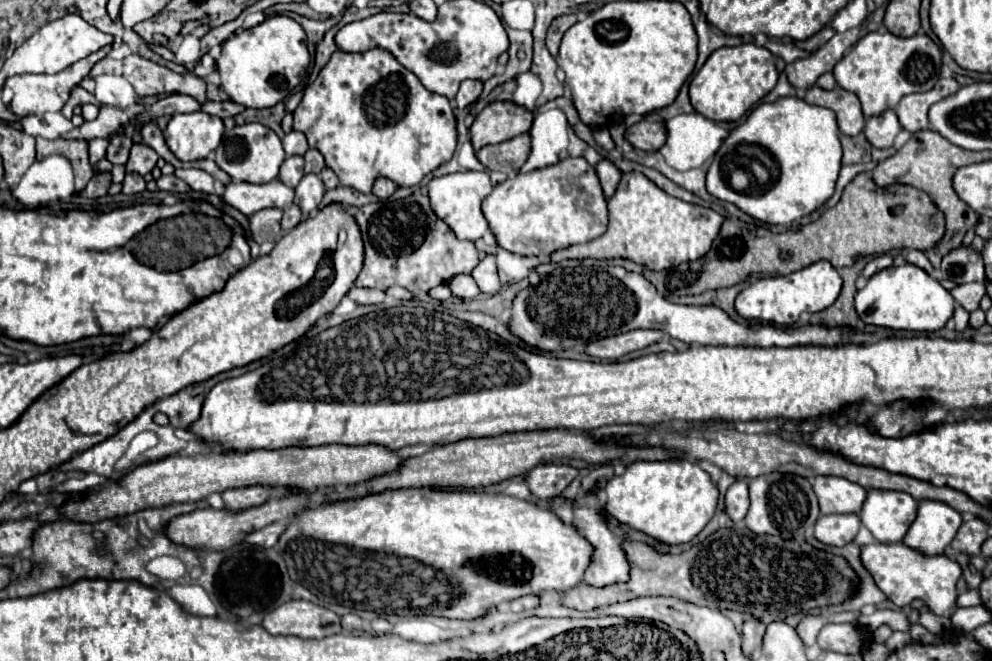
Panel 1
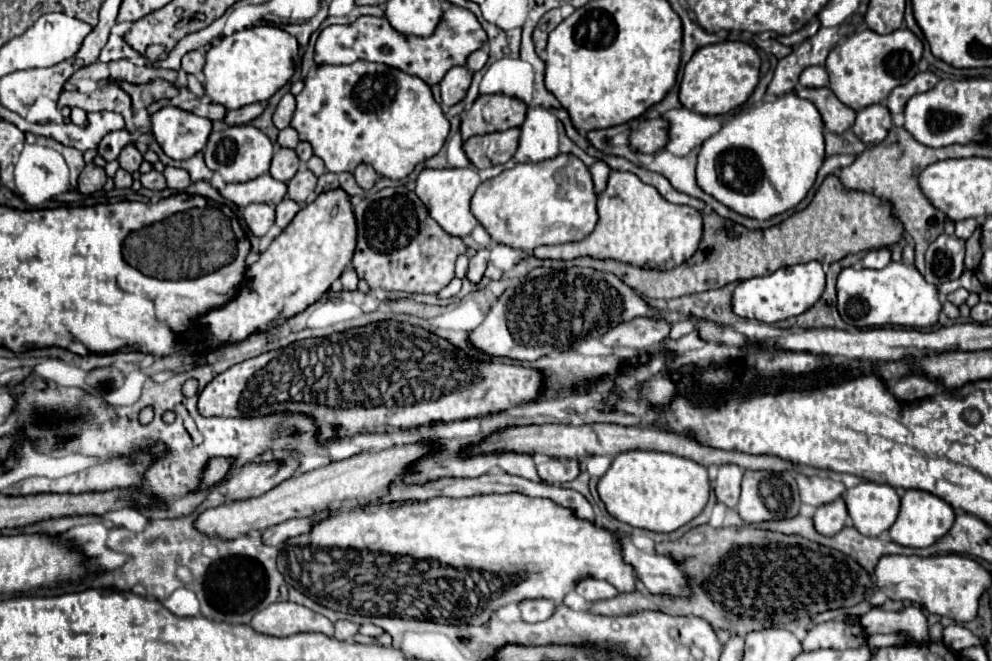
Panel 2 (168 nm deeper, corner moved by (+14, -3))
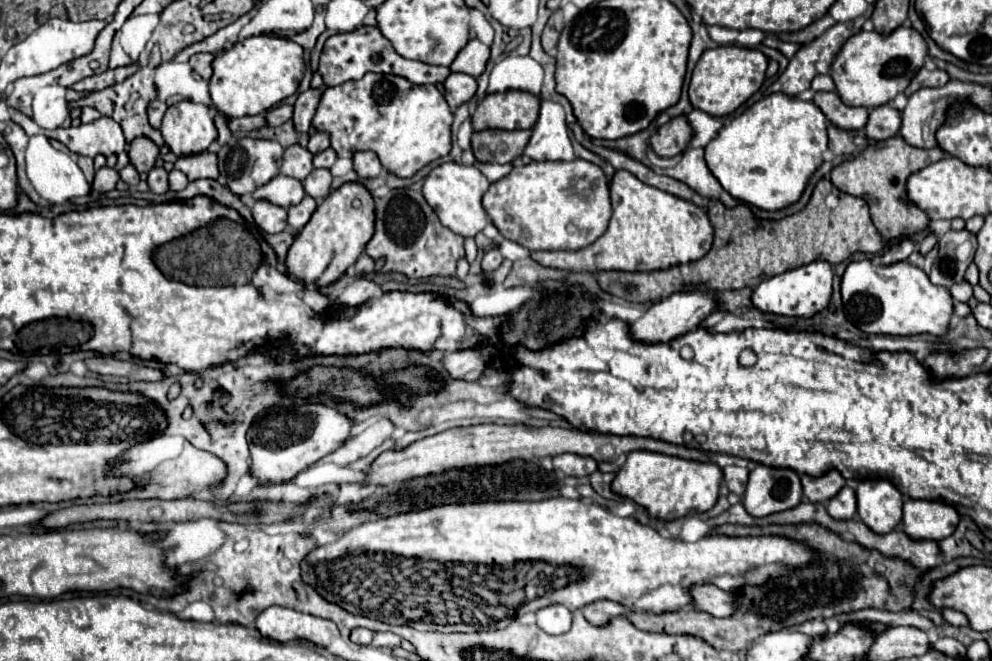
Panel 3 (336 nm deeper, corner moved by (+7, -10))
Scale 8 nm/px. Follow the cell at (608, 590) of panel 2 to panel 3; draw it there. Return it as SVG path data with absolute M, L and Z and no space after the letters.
M603 599L603 601L597 601L597 603L585 605L581 611L583 611L583 615L585 615L585 619L587 619L589 623L593 623L593 625L603 625L603 623L607 623L611 617L625 615L627 609L621 607L621 603L613 603L613 601Z

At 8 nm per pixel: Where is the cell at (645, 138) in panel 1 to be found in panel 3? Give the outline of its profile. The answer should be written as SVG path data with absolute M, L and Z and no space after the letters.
M673 117L669 123L657 129L657 133L649 139L649 147L659 155L659 157L675 157L683 153L691 141L691 125L687 119Z

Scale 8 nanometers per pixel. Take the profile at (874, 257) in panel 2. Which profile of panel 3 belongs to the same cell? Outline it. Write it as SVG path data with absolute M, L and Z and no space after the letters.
M905 239L881 255L881 265L893 265L893 263L905 261L913 253L913 249L915 249L915 243L911 239Z

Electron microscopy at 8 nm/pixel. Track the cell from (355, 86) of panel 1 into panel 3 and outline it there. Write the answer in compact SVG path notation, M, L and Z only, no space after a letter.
M365 73L363 79L325 87L313 127L331 137L337 157L353 159L353 151L373 151L395 177L413 177L431 161L451 151L453 115L435 85L415 85L399 75Z

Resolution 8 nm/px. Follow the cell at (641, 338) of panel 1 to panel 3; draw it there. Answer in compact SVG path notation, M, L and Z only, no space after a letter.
M673 293L665 301L655 303L641 319L629 325L629 335L639 343L669 343L669 339L677 339L677 335L685 335L685 331L693 331L711 311L715 309L715 293Z

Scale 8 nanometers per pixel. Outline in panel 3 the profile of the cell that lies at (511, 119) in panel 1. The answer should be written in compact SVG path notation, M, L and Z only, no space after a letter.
M525 91L491 93L471 115L475 131L531 129L539 115L539 99Z

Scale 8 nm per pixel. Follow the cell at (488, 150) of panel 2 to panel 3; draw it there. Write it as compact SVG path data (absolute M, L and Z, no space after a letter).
M481 131L473 133L471 147L481 163L513 163L523 155L531 131Z

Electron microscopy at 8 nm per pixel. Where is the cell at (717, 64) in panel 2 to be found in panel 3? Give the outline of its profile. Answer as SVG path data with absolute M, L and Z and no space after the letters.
M721 45L707 49L697 67L693 69L689 85L689 101L695 109L701 109L713 117L723 117L739 109L753 93L763 85L767 71L767 57L757 49L747 49L739 45Z

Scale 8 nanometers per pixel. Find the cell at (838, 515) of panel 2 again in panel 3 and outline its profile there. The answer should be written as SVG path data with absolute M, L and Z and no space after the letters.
M843 487L829 503L827 503L827 511L833 519L837 521L849 521L855 517L857 513L857 505L855 505L855 491L851 487Z

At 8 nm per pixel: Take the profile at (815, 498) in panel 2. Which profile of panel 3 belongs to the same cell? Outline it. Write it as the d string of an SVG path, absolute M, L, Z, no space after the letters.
M829 471L823 477L811 477L811 475L801 475L801 485L803 485L803 495L811 503L825 503L845 487L845 479L837 471Z

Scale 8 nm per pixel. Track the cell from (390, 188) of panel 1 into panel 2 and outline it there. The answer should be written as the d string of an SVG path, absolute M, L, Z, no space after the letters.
M358 164L356 170L354 170L354 178L356 178L356 182L358 182L364 190L368 190L368 188L372 188L374 182L378 180L378 174L376 174L376 170L374 170L370 164Z

